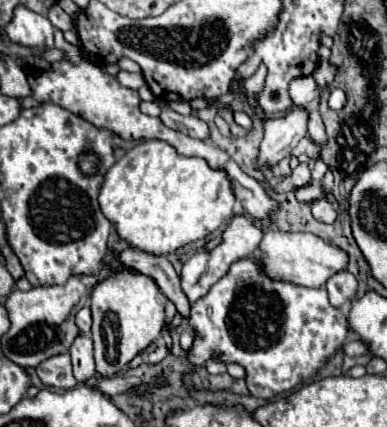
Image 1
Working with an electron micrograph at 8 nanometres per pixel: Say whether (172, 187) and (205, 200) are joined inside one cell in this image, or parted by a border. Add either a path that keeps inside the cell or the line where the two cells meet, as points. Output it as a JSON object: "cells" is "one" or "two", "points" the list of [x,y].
{"cells":"one","points":[[189,197]]}

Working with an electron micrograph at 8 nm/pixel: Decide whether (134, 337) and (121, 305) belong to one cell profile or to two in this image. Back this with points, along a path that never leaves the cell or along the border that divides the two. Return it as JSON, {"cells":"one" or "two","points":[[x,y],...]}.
{"cells":"one","points":[[127,321]]}

